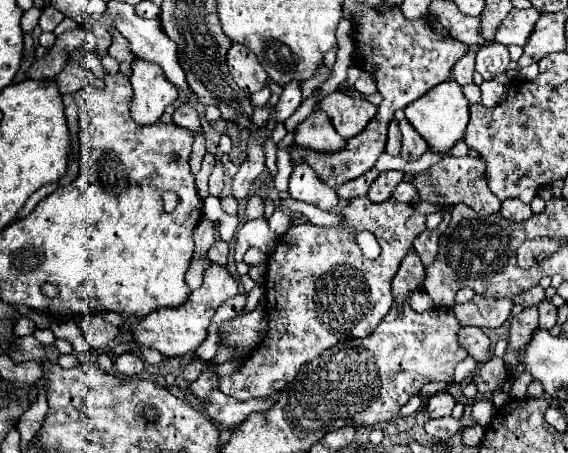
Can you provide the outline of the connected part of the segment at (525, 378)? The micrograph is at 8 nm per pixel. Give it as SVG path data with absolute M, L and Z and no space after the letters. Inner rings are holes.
M522 372L518 378L514 378L512 380L512 384L510 384L510 396L512 398L520 398L520 396L524 396L524 392L526 392L526 388L528 388L528 384L532 382L532 376L528 374L528 372Z

